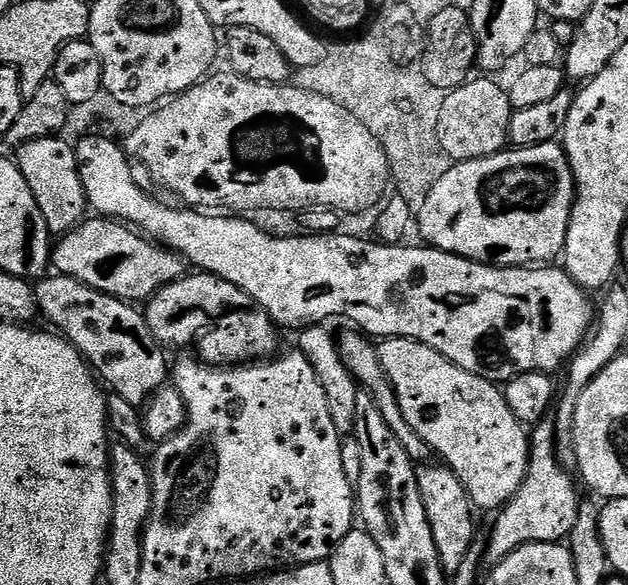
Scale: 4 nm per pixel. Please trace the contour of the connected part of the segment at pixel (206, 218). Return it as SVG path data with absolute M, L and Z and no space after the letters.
M88 136L78 139L74 143L75 155L79 161L79 171L81 172L81 184L87 193L87 205L96 215L116 219L132 228L138 228L146 237L153 242L158 242L161 246L166 246L169 250L174 250L180 258L191 262L196 271L215 274L218 278L223 278L229 284L241 288L262 310L274 320L276 327L284 328L288 326L292 332L306 330L308 326L318 326L330 323L330 318L347 317L351 321L352 327L358 328L362 333L375 340L384 338L411 338L415 342L425 344L441 356L445 356L453 364L460 366L465 372L473 372L485 380L496 384L506 384L519 374L545 374L555 372L559 365L570 363L574 353L583 345L588 337L589 331L593 326L593 302L589 299L588 291L582 290L562 268L556 268L551 264L539 264L534 268L524 268L521 266L489 266L485 262L471 262L468 258L462 258L456 254L450 254L444 250L437 250L433 246L384 246L378 241L370 240L366 242L363 238L354 238L351 234L344 232L332 232L330 234L308 233L307 238L274 238L271 234L266 234L263 230L258 230L251 222L246 222L243 216L223 216L227 218L210 218L210 213L200 212L195 208L179 208L174 210L171 206L166 206L163 202L154 202L141 187L135 183L135 174L131 171L132 163L129 155L118 141L98 136Z

